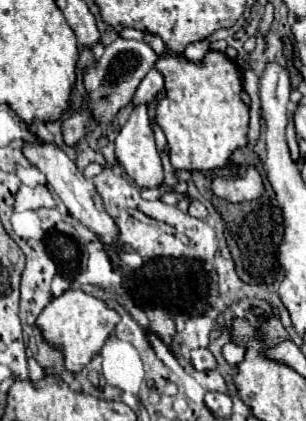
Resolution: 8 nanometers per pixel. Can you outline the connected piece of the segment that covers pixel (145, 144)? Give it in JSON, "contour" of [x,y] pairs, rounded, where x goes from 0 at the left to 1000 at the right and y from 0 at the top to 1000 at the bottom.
{"contour":[[[448,252],[376,328],[376,375],[454,447],[513,447],[533,428],[526,380],[487,299],[480,252]]]}

